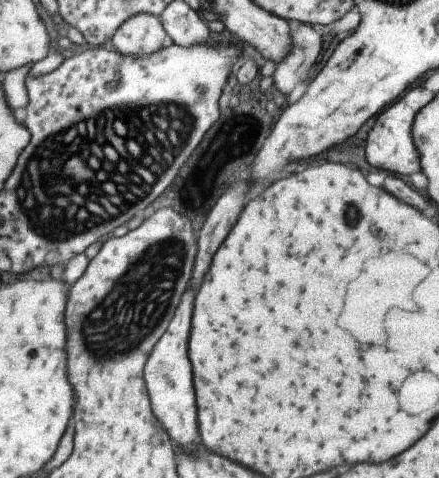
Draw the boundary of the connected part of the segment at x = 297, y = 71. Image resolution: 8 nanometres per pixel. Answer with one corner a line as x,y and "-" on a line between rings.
298,25
290,33
292,44
284,60
275,62
272,82
281,94
290,94
299,83
307,79
308,72
320,58
321,38
310,25

